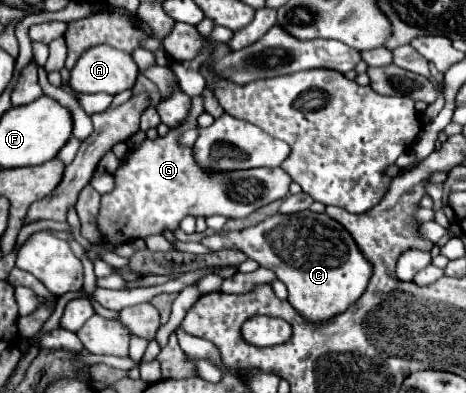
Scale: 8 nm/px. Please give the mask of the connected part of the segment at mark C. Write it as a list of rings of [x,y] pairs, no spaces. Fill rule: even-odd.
[[[312,210],[274,214],[242,232],[204,236],[202,244],[210,250],[238,248],[260,266],[274,270],[288,288],[288,302],[310,322],[324,322],[354,304],[364,294],[374,270],[344,226],[328,214]]]

